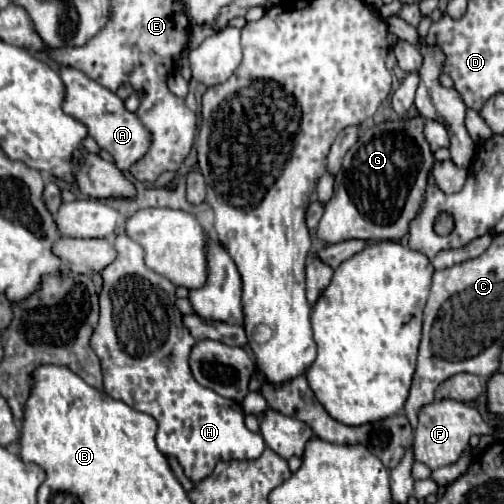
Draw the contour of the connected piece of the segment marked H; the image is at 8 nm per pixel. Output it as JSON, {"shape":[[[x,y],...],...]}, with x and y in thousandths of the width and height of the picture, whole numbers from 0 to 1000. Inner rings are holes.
{"shape":[[[250,462],[230,466],[226,490],[234,498],[234,510],[230,522],[202,538],[206,569],[198,581],[198,637],[179,677],[202,720],[206,780],[234,796],[246,796],[270,815],[302,823],[313,835],[313,891],[333,907],[349,907],[365,931],[365,942],[385,958],[409,950],[425,935],[433,915],[512,911],[528,883],[516,859],[496,859],[488,851],[476,800],[429,784],[413,768],[389,760],[389,752],[381,748],[373,712],[381,688],[389,685],[389,673],[381,673],[377,657],[361,641],[361,621],[349,609],[349,569],[333,554],[290,530],[286,490],[262,478]]]}

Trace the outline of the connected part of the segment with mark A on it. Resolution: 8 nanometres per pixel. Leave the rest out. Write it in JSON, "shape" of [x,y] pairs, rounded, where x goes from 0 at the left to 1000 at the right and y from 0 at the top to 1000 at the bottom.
{"shape":[[[123,133],[119,153],[131,169],[131,196],[123,216],[175,252],[179,272],[187,272],[198,296],[214,300],[226,312],[230,331],[254,339],[266,323],[274,323],[294,304],[302,288],[298,260],[282,248],[270,224],[246,212],[246,200],[226,181],[202,173],[198,165],[190,165],[187,157],[171,153],[163,141],[151,141],[143,133]]]}

